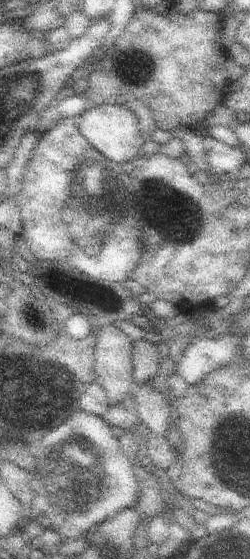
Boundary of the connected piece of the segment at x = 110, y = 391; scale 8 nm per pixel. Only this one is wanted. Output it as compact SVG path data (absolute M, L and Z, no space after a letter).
M103 325L95 343L95 373L103 387L109 407L121 403L135 391L133 381L133 339L119 327Z

